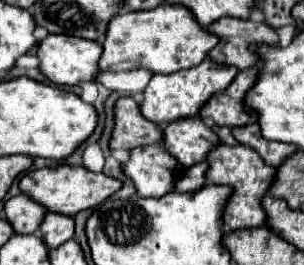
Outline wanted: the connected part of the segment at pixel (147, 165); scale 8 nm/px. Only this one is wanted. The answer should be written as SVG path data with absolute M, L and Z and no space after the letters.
M162 145L130 149L130 157L122 165L122 171L128 179L132 179L136 188L131 201L139 197L158 197L168 193L174 187L176 169L176 159L170 157Z

